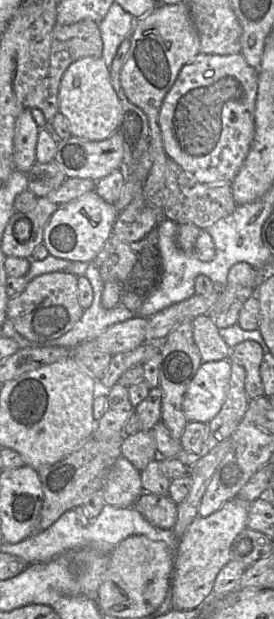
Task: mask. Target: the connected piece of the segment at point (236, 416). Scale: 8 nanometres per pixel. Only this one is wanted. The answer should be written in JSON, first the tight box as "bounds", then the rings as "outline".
{"bounds":[178,361,253,467],"outline":[[[232,361],[232,374],[226,401],[217,416],[208,423],[209,434],[202,448],[198,452],[182,451],[179,454],[178,459],[182,463],[191,467],[217,445],[231,437],[245,416],[250,401],[253,400],[247,395],[245,380],[245,368]]]}

